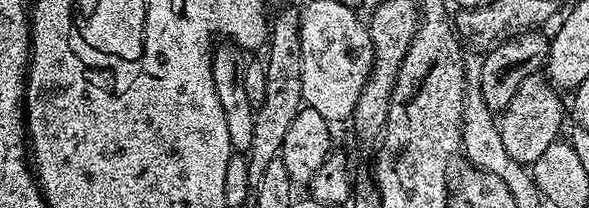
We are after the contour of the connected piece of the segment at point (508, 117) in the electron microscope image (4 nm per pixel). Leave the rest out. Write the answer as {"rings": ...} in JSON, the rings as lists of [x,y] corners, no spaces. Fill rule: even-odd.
{"rings":[[[536,73],[523,80],[518,92],[508,107],[502,111],[499,125],[503,144],[517,163],[530,166],[545,150],[560,137],[563,120],[567,118],[567,108],[563,106],[562,95],[542,74]]]}

